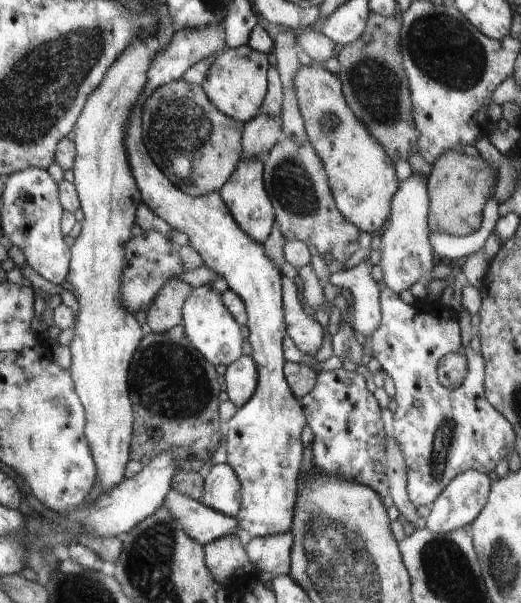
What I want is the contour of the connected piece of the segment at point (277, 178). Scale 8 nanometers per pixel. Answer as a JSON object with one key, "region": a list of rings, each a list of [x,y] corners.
{"region":[[[284,136],[280,138],[264,159],[264,176],[262,180],[264,180],[266,196],[268,196],[268,200],[275,208],[275,222],[286,240],[300,240],[314,244],[320,253],[330,252],[334,259],[343,264],[356,252],[358,230],[340,212],[331,192],[330,181],[323,160],[320,158],[319,153],[316,152],[315,146],[310,144],[308,140],[304,144],[300,144],[298,140],[290,140],[290,138]]]}

